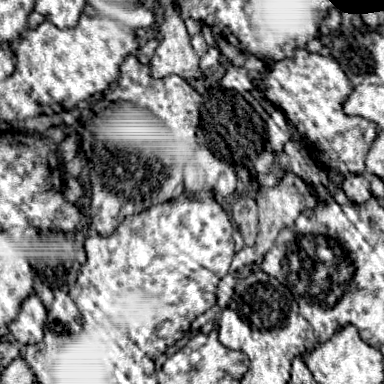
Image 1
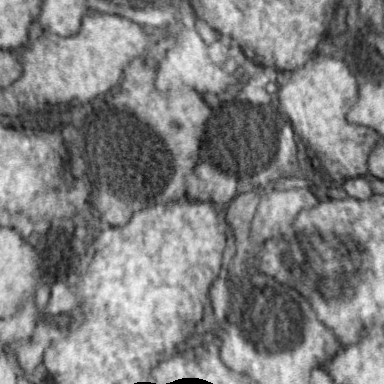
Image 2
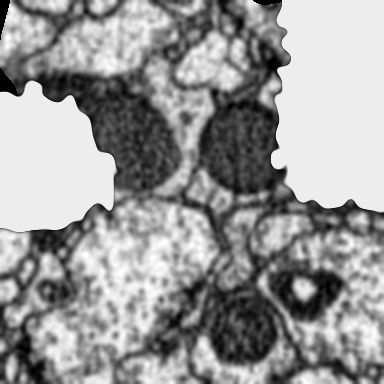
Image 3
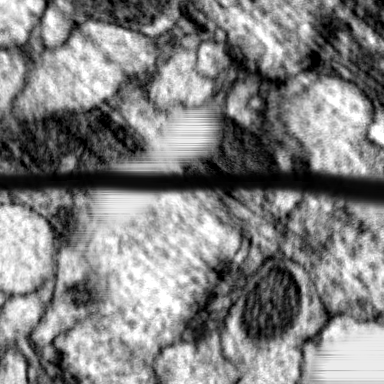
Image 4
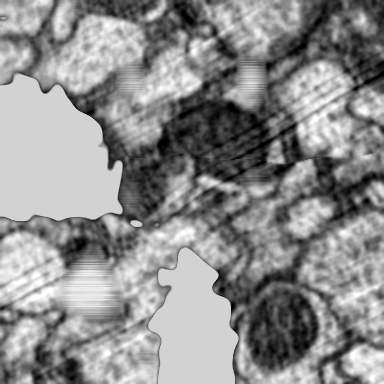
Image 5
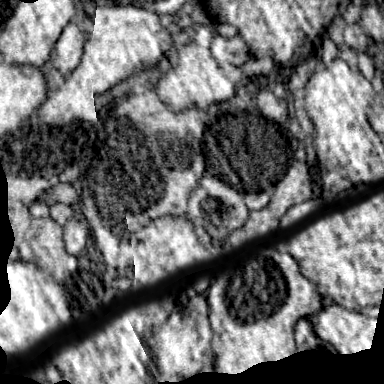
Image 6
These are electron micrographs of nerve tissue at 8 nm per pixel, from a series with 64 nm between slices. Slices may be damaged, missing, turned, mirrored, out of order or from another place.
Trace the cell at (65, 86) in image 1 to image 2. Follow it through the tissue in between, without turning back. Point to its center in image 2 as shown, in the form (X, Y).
(60, 69)

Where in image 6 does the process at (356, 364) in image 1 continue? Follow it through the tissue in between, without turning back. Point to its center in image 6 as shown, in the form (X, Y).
(362, 341)

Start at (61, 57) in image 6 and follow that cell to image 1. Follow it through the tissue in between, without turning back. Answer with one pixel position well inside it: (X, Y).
(61, 0)

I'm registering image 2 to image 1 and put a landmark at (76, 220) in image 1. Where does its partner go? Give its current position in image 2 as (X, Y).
(88, 215)

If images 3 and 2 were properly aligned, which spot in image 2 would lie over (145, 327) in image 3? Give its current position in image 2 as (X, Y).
(170, 334)

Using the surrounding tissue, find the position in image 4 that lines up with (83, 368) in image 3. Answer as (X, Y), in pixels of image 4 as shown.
(120, 370)

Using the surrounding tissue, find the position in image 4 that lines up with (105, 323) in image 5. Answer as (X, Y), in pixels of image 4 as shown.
(88, 307)

